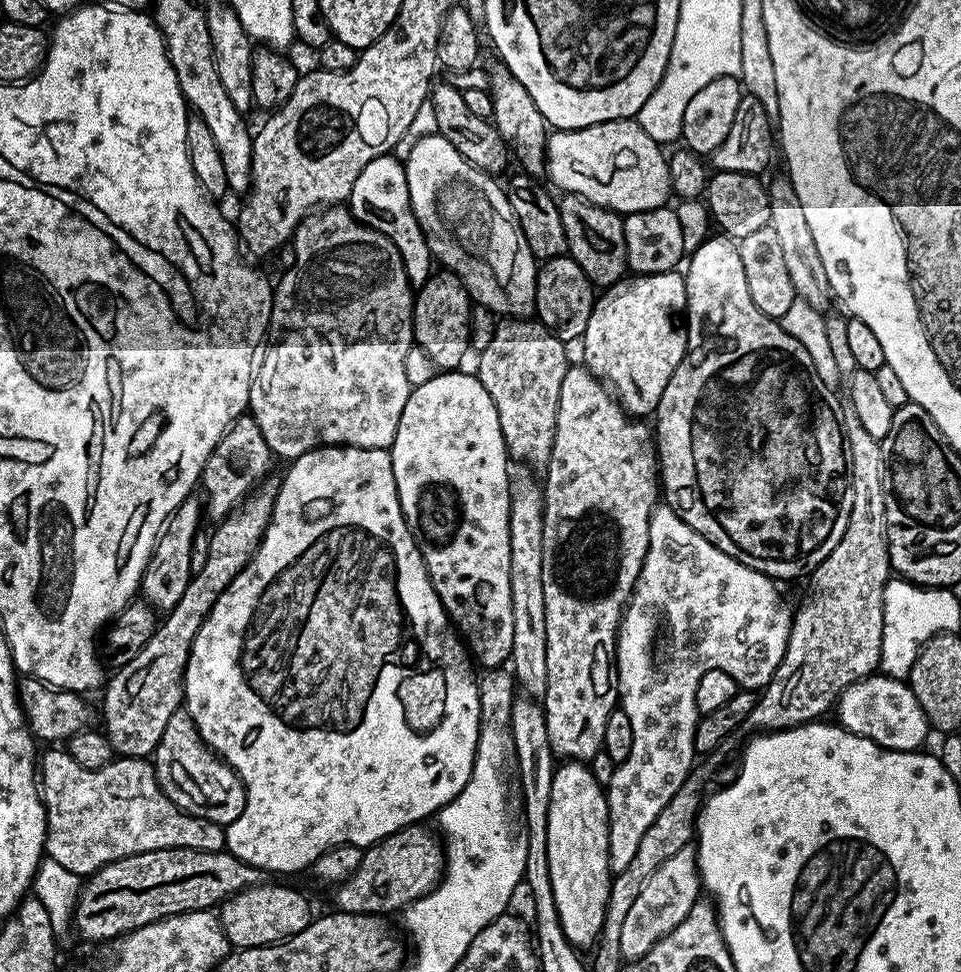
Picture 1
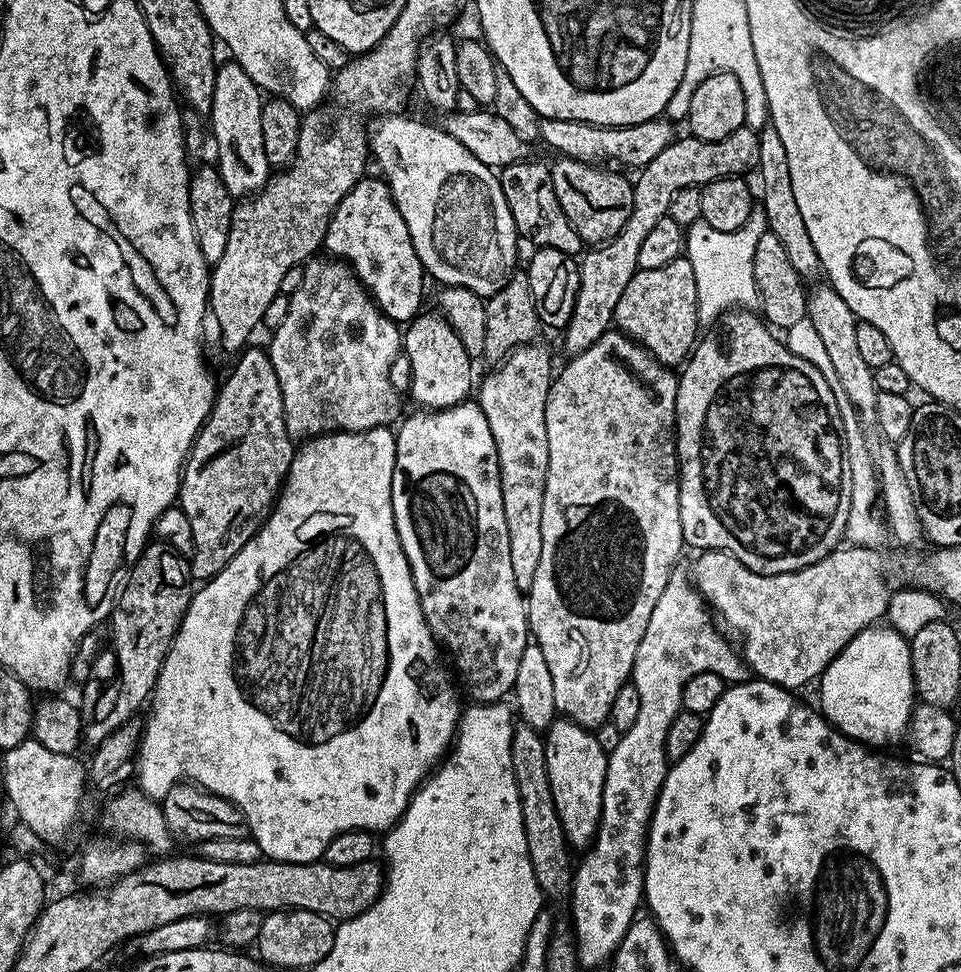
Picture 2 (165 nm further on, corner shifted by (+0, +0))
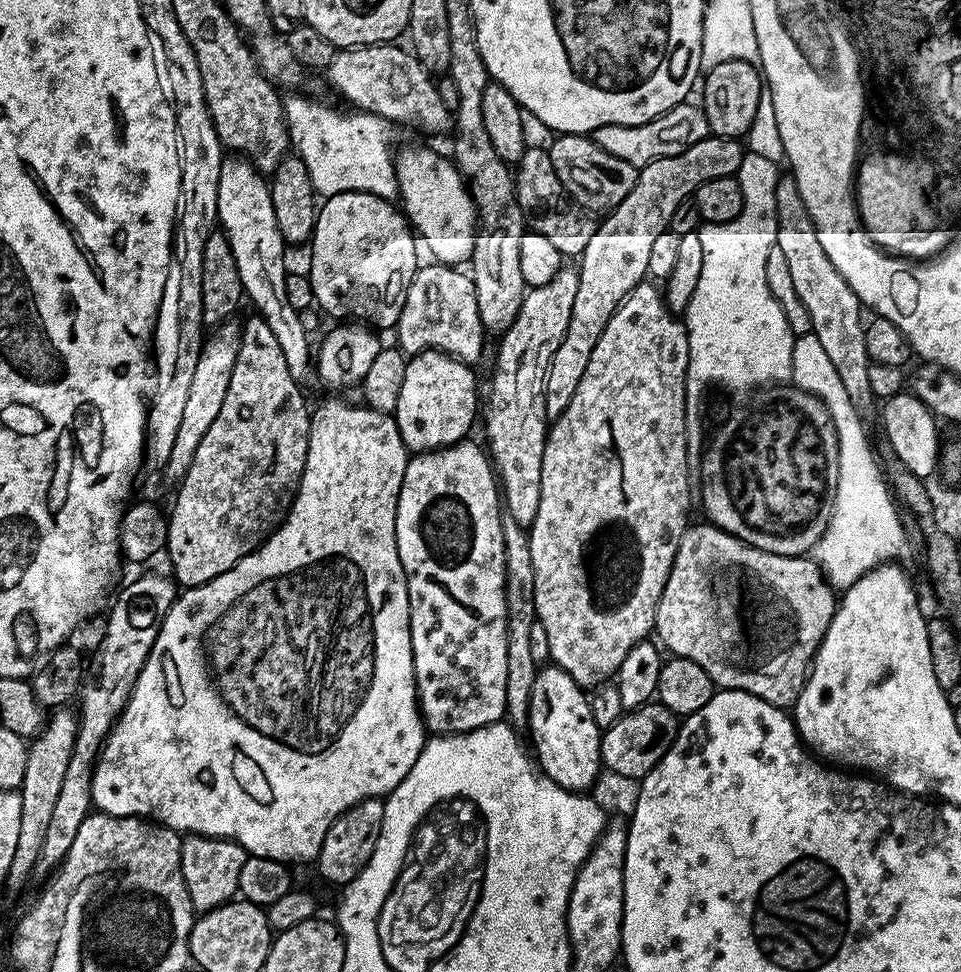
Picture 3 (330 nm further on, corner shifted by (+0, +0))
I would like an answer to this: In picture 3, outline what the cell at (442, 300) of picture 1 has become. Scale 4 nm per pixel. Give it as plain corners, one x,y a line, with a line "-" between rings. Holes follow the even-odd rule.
418,352
408,360
406,375
402,378
402,390
398,393
398,406
396,407
394,415
398,430
402,434
402,442
408,447
409,453
419,454
422,452
432,452
436,448
449,448
450,445
461,443
461,441
467,437
464,435
471,430
472,423
474,423
475,420
477,423
478,420
478,412
476,416
476,376
472,372
475,371
473,371
469,365
462,363
462,361
456,359
455,356
448,355
447,352

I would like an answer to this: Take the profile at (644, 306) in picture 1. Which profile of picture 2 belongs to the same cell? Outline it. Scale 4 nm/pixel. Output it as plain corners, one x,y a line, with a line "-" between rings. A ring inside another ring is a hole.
681,254
674,262
658,266
658,270
640,268
636,271
626,290
622,290
622,298
618,298
614,324
625,336
641,344
658,363
680,366
698,343
696,328
700,324
700,313
697,306
694,266
690,266
687,255

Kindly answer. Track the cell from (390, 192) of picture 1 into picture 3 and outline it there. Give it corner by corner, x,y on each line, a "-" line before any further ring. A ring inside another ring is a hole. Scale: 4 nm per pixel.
343,192
327,197
319,205
310,241
312,257
308,260
306,275
312,287
313,301
318,308
320,304
326,315
337,316
337,321
359,322
376,330
395,329
396,323
400,321
402,306
406,306
406,294
418,267
418,240
408,217
392,203
391,199
369,192

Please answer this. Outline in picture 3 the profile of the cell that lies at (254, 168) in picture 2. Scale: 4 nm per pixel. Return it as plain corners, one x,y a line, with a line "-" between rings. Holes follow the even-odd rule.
239,154
225,155
222,162
216,219
230,242
230,250
234,250
234,262
238,262
238,278
242,278
245,297
249,301
252,299
256,307
253,309
277,335
282,354
286,357
286,366
290,366
290,378
304,382
308,376
308,363
311,365
314,360
314,344
308,341
308,328
300,317
303,315
290,306
286,294
286,278
290,275
290,268
284,265
286,245
278,230
278,218
274,218
272,189
265,173

